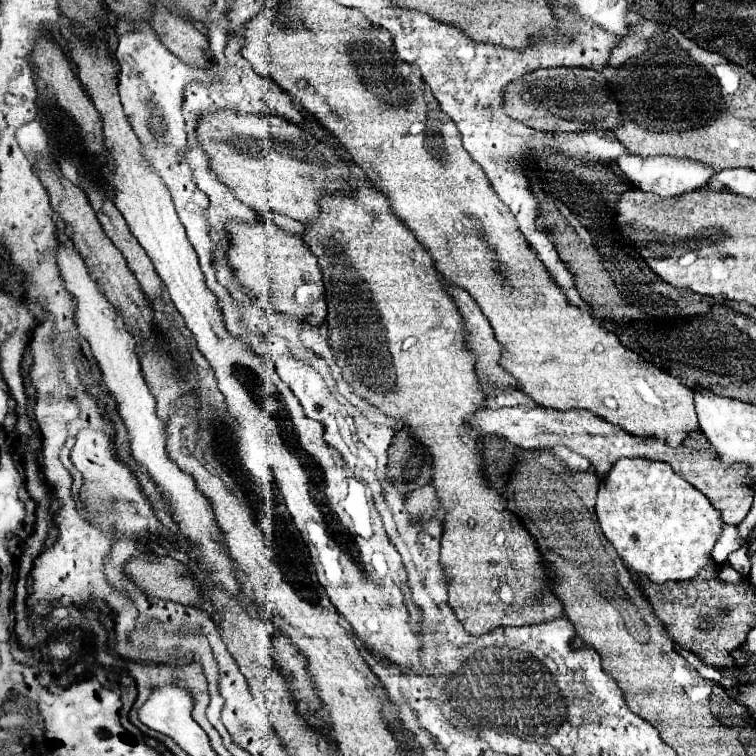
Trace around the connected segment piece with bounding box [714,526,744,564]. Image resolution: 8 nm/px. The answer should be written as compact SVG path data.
M726 526L726 528L724 528L724 536L716 542L714 560L716 560L718 564L726 562L728 554L734 552L734 550L738 550L740 546L744 546L744 544L738 544L738 528L736 528L736 526Z

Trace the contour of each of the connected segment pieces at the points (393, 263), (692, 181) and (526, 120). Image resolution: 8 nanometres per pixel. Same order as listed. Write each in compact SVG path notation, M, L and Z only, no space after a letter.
M348 162L348 168L350 168L350 178L348 178L350 190L334 192L334 194L324 192L324 196L320 198L320 216L312 222L302 224L304 226L304 240L308 242L310 252L318 258L318 266L320 266L322 280L324 280L324 286L326 286L328 338L330 338L330 346L332 346L334 356L336 356L336 364L342 368L342 378L368 404L378 408L382 414L392 416L392 418L400 420L404 426L408 426L410 434L420 444L424 444L428 448L430 456L432 456L432 472L434 472L432 486L436 488L436 494L438 494L438 500L440 500L440 510L444 512L444 534L442 534L440 564L442 564L444 576L448 580L448 606L454 610L454 614L456 614L458 622L464 626L464 630L472 636L488 634L496 626L524 626L524 624L536 624L536 622L544 622L544 620L552 620L552 618L562 618L564 616L562 604L548 590L548 572L546 572L544 564L540 562L540 552L538 552L532 536L520 524L520 520L512 512L506 510L506 500L496 490L488 488L486 480L482 478L482 454L480 454L478 436L476 436L476 432L468 432L468 424L464 424L464 420L468 420L468 416L472 416L472 412L478 412L480 408L484 408L484 394L482 394L480 384L478 384L476 374L474 374L474 356L472 356L472 352L466 352L466 340L464 340L464 328L462 328L460 312L458 312L454 300L448 296L448 292L440 284L430 254L416 240L416 236L410 232L410 228L406 228L404 222L400 222L400 218L392 212L388 196L378 186L374 186L370 178L364 176L364 170L360 166Z
M622 154L618 158L618 166L624 172L624 176L642 192L658 194L660 198L672 198L680 196L684 192L692 192L698 188L704 188L708 180L714 176L712 168L704 168L704 164L696 164L690 160L680 160L672 156L634 156L634 154Z
M540 68L510 82L502 90L504 110L510 118L542 132L612 130L620 124L618 104L606 90L606 80L588 68Z

